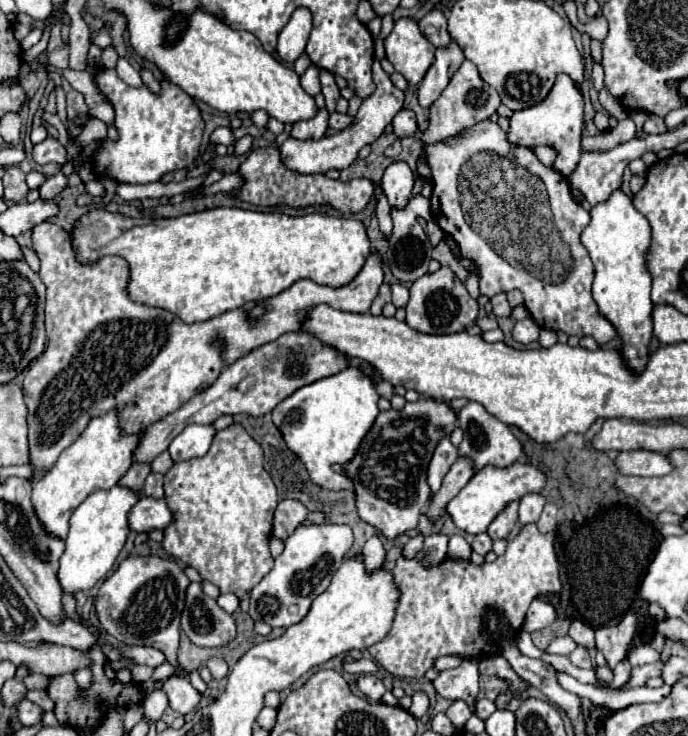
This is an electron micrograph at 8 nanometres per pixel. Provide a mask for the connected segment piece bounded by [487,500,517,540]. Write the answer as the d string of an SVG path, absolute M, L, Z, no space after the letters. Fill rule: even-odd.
M513 500L513 502L509 502L509 504L501 510L501 514L497 514L497 518L489 524L487 534L489 534L493 540L497 540L497 538L507 538L507 534L511 532L515 520L517 520L517 502Z

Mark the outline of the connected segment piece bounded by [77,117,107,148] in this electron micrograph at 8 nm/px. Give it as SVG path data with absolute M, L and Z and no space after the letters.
M90 117L88 123L81 132L80 135L77 136L77 141L80 146L84 148L87 144L90 144L93 140L101 140L107 137L107 125L96 119Z

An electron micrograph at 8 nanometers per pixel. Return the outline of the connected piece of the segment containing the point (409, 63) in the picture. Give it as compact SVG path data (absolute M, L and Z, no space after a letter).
M409 16L399 18L395 22L393 32L385 38L385 52L387 52L387 60L395 66L395 70L399 74L403 74L407 78L409 84L419 84L435 60L435 46L421 34L419 24Z

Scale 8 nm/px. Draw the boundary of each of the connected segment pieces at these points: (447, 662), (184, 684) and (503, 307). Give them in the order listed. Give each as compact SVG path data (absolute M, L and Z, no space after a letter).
M443 656L435 662L435 668L437 670L449 670L449 668L457 668L461 662L463 662L463 658L459 658L459 656Z
M169 678L163 690L169 696L169 706L183 716L193 712L201 700L201 694L191 686L187 678Z
M505 294L493 296L493 298L491 298L491 306L493 306L493 314L495 314L495 316L499 316L499 318L511 318L513 308L509 306Z

